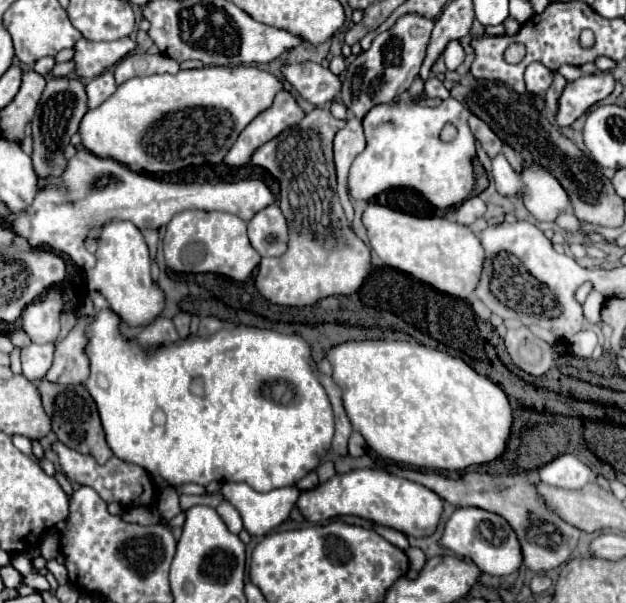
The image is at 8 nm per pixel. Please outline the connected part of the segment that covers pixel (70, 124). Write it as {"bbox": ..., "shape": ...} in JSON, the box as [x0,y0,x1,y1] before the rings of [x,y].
{"bbox":[31,77,87,177],"shape":[[[79,77],[47,79],[47,87],[41,95],[35,117],[31,121],[31,129],[33,129],[31,159],[33,159],[33,169],[39,177],[51,177],[51,175],[59,175],[63,171],[65,161],[67,161],[63,157],[63,149],[69,145],[69,139],[77,133],[79,123],[85,113],[87,113],[87,95],[85,95],[85,85]]]}

